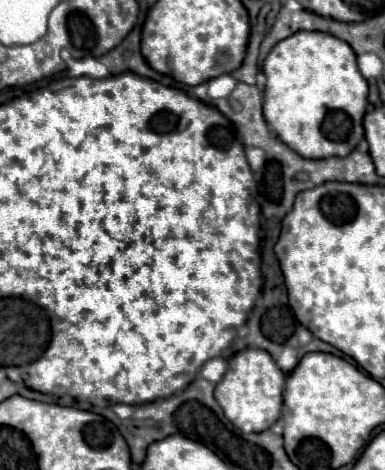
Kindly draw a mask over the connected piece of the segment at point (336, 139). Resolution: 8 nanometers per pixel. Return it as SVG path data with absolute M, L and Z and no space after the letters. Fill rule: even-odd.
M299 31L279 41L271 49L267 59L263 61L263 73L267 77L265 99L263 99L265 121L277 133L277 137L301 157L307 157L307 159L347 157L365 137L363 117L367 113L369 87L365 77L359 73L357 55L349 43L329 33Z

